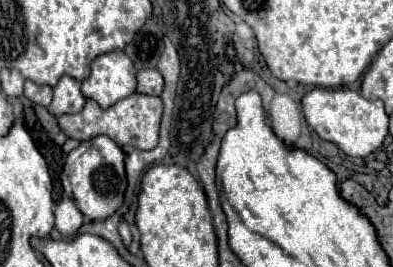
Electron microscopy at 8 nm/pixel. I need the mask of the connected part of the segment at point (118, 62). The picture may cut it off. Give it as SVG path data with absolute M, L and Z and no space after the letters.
M114 50L92 60L92 74L82 82L82 94L96 100L102 108L110 108L118 100L136 92L136 68L132 60Z

